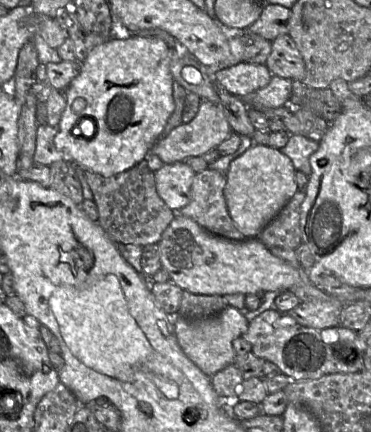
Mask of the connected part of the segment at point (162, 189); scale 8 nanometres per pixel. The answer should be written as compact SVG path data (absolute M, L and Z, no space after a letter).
M186 162L164 164L155 171L157 193L174 212L188 204L195 175L196 172Z

